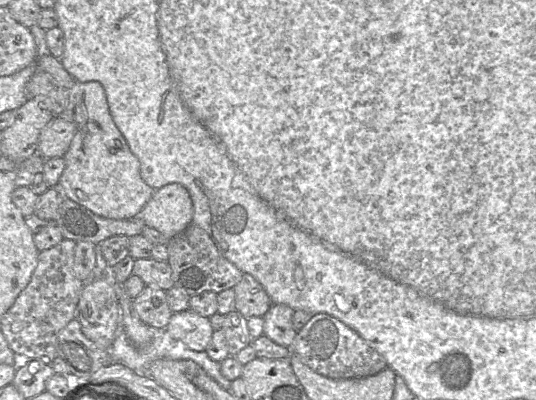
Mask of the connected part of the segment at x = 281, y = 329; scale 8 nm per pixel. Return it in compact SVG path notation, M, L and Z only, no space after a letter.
M272 304L263 316L263 335L280 346L290 348L298 332L292 324L294 311L285 304Z

